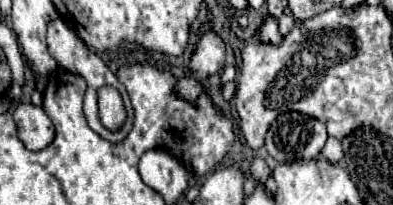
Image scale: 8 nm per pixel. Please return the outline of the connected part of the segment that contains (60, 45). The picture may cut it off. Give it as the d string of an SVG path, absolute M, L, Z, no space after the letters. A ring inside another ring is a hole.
M55 19L51 25L49 25L49 33L47 33L47 47L51 49L51 57L55 57L55 61L59 61L59 65L63 65L69 73L75 73L75 75L81 75L85 81L87 81L87 91L85 91L85 103L83 103L83 109L85 109L85 117L87 117L87 125L97 133L97 135L101 135L103 139L107 139L107 141L111 141L113 145L115 143L121 143L125 137L127 137L127 133L131 131L131 125L133 125L133 107L131 107L131 101L129 101L129 95L127 95L127 91L125 91L125 87L119 83L119 79L117 79L117 75L113 75L109 69L107 69L107 65L101 61L101 57L93 51L93 49L89 49L89 47L85 47L83 45L83 41L77 37L77 33L73 33L61 19ZM101 85L113 85L113 87L117 87L119 89L119 93L123 95L123 99L125 99L125 107L127 107L127 113L129 113L129 119L127 119L127 123L123 125L123 129L119 129L117 133L111 133L111 131L107 131L103 125L101 125L101 121L99 121L99 117L97 117L97 89L101 87Z

